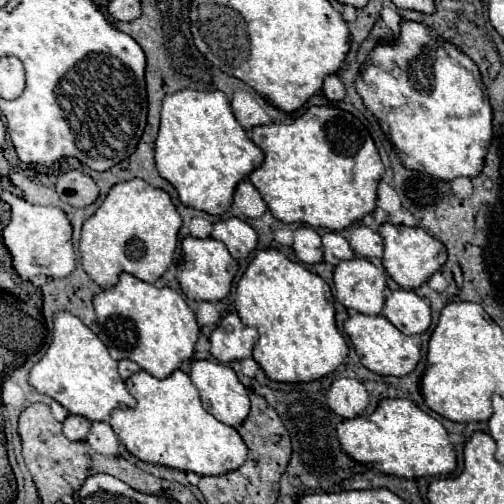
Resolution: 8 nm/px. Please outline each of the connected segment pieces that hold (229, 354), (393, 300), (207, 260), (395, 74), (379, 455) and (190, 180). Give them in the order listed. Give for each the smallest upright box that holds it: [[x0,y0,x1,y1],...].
[[210,312,258,364],[384,290,430,334],[178,236,238,302],[356,22,492,180],[336,398,456,478],[154,88,264,216]]

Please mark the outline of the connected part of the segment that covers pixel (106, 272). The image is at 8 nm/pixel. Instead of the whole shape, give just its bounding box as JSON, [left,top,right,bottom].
[82,178,182,288]

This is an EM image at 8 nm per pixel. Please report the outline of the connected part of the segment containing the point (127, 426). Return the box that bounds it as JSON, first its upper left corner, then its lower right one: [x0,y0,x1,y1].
[110,370,250,476]

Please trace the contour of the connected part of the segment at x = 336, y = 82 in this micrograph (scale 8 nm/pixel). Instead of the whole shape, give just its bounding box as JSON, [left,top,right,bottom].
[322,74,346,102]

